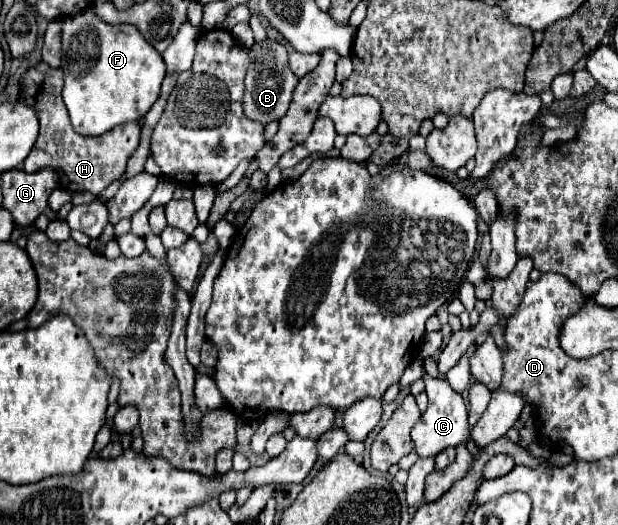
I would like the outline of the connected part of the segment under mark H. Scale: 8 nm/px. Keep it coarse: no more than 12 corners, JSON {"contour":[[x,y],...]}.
{"contour":[[63,71],[25,73],[41,131],[23,163],[71,193],[101,193],[139,147],[139,123],[101,137],[71,127]]}

